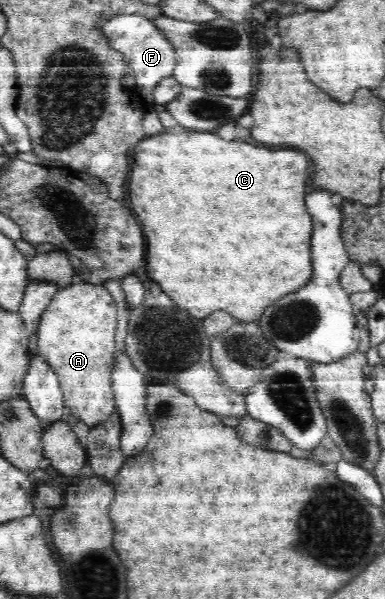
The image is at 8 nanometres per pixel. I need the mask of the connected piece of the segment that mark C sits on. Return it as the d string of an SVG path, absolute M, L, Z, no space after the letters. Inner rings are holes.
M169 130L167 134L151 136L135 146L135 164L131 168L131 178L129 178L129 198L131 198L131 208L139 216L139 222L143 224L143 236L147 236L147 262L145 270L149 278L159 284L162 292L167 293L181 308L195 318L207 318L213 311L225 310L231 312L233 318L239 322L258 323L272 301L279 300L280 297L287 296L288 293L295 292L295 288L303 288L311 280L311 216L307 216L305 208L305 184L309 178L309 160L305 152L297 152L291 148L281 148L281 150L269 150L269 148L257 148L245 142L225 142L213 132L195 132L195 130L185 130L185 132L175 132Z

